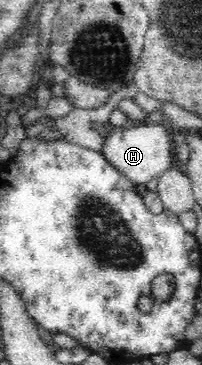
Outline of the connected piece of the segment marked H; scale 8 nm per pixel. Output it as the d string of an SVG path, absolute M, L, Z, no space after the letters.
M147 124L131 126L128 129L115 128L102 145L102 156L121 176L135 185L147 183L151 178L159 178L166 169L175 166L170 132L172 127L165 124Z

